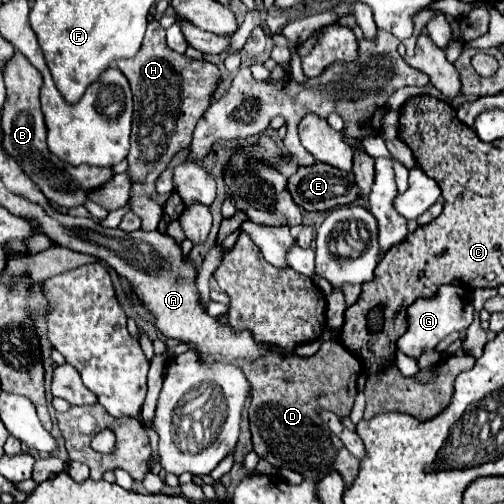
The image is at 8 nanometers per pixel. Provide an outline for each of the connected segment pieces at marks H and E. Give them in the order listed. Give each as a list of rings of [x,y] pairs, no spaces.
[[[158,20],[148,22],[148,30],[138,54],[134,58],[118,60],[116,66],[128,76],[134,94],[134,124],[130,138],[132,146],[128,154],[128,172],[134,180],[130,192],[132,212],[142,218],[144,230],[156,230],[158,222],[164,216],[164,210],[148,194],[142,192],[142,182],[150,176],[150,186],[154,186],[154,182],[166,170],[172,158],[180,150],[190,148],[196,122],[212,104],[222,74],[210,62],[192,60],[184,54],[176,54],[174,50],[170,50],[166,44],[166,30],[160,26]]]
[[[316,162],[312,166],[300,166],[296,170],[296,174],[292,174],[288,178],[288,190],[294,198],[294,202],[306,210],[306,212],[324,212],[324,210],[332,210],[336,206],[346,206],[352,204],[360,198],[360,190],[354,182],[354,174],[352,172],[344,172],[340,168],[334,168],[330,164],[322,164]]]

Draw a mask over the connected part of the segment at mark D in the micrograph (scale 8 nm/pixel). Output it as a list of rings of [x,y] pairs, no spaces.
[[[326,342],[310,356],[262,356],[248,364],[248,360],[234,362],[250,382],[250,432],[254,452],[278,468],[292,468],[306,480],[318,482],[326,472],[340,472],[346,486],[358,474],[358,458],[354,458],[340,438],[316,418],[316,406],[336,412],[340,418],[348,416],[358,394],[356,380],[362,364],[342,344]]]

